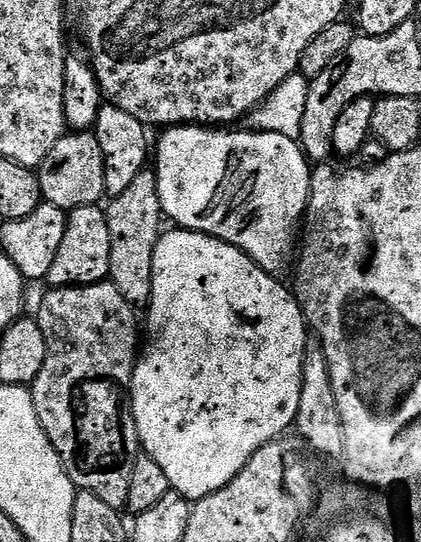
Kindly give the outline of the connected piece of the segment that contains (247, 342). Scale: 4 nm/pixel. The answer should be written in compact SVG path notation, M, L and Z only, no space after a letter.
M187 230L165 231L161 235L154 250L154 266L152 267L152 299L146 305L148 311L148 341L143 341L142 351L136 361L136 369L132 375L130 403L132 417L136 423L136 433L140 439L143 455L154 458L158 466L162 466L168 479L168 487L189 502L195 502L214 494L222 486L226 486L239 472L246 462L262 446L281 439L287 428L291 429L296 422L298 402L302 394L302 362L304 351L310 343L310 329L304 318L304 310L296 301L295 295L280 285L281 281L269 272L263 272L248 257L235 248L204 232Z

